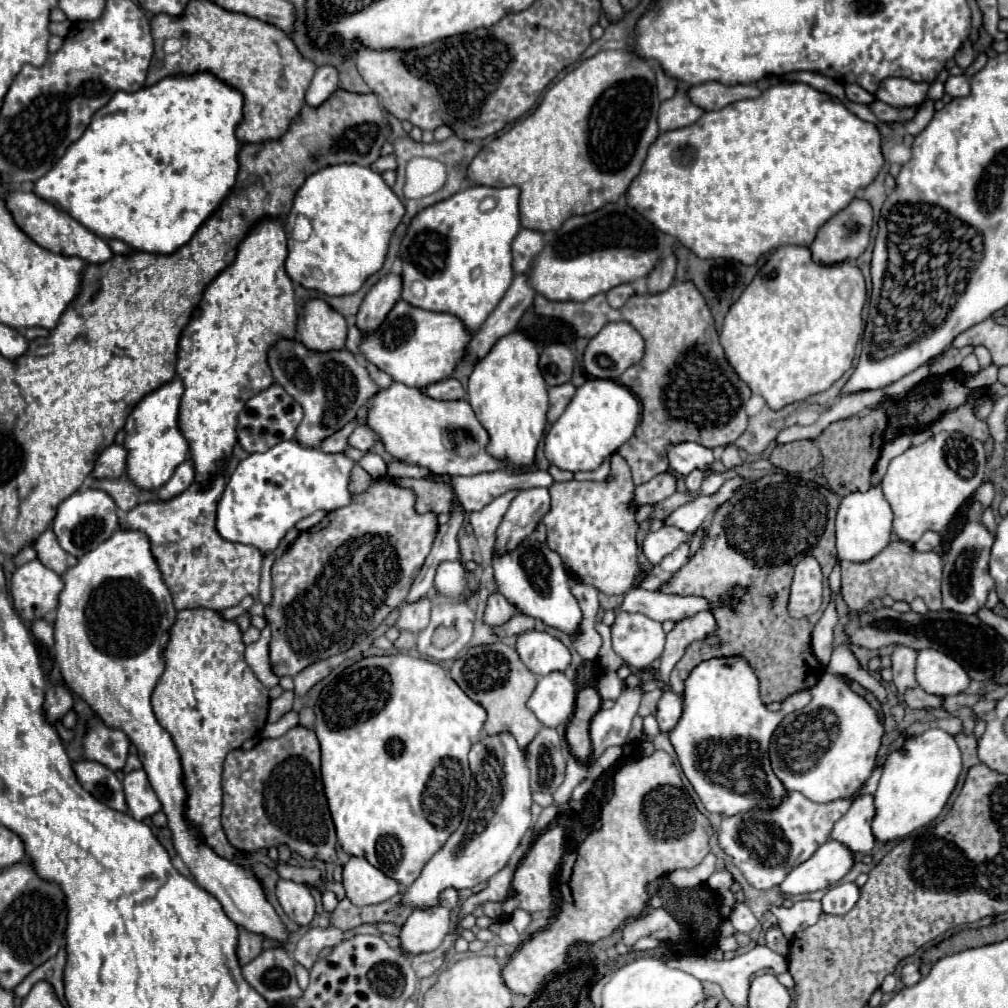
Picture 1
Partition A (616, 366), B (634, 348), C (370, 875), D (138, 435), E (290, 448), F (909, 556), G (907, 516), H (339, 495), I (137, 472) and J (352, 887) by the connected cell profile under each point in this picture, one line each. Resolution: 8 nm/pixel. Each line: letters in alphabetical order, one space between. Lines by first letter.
A B
C J
D I
E H
F
G

